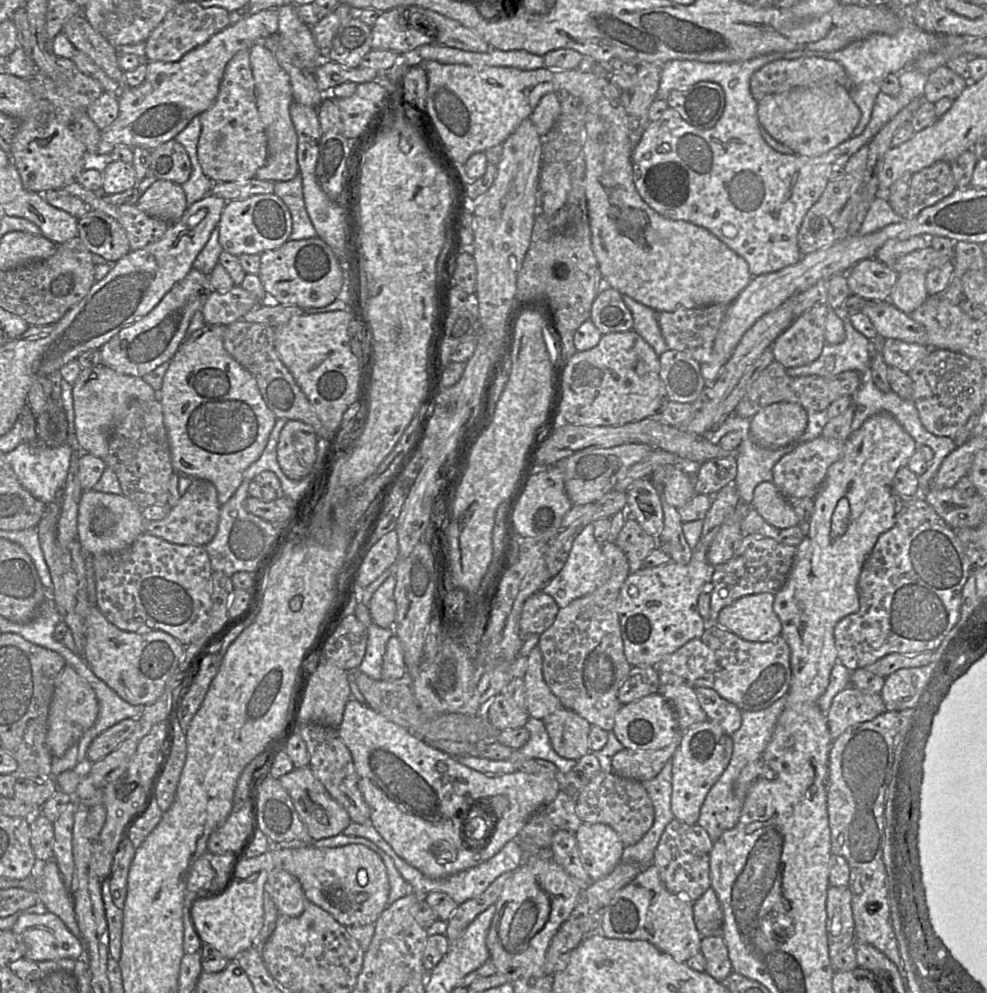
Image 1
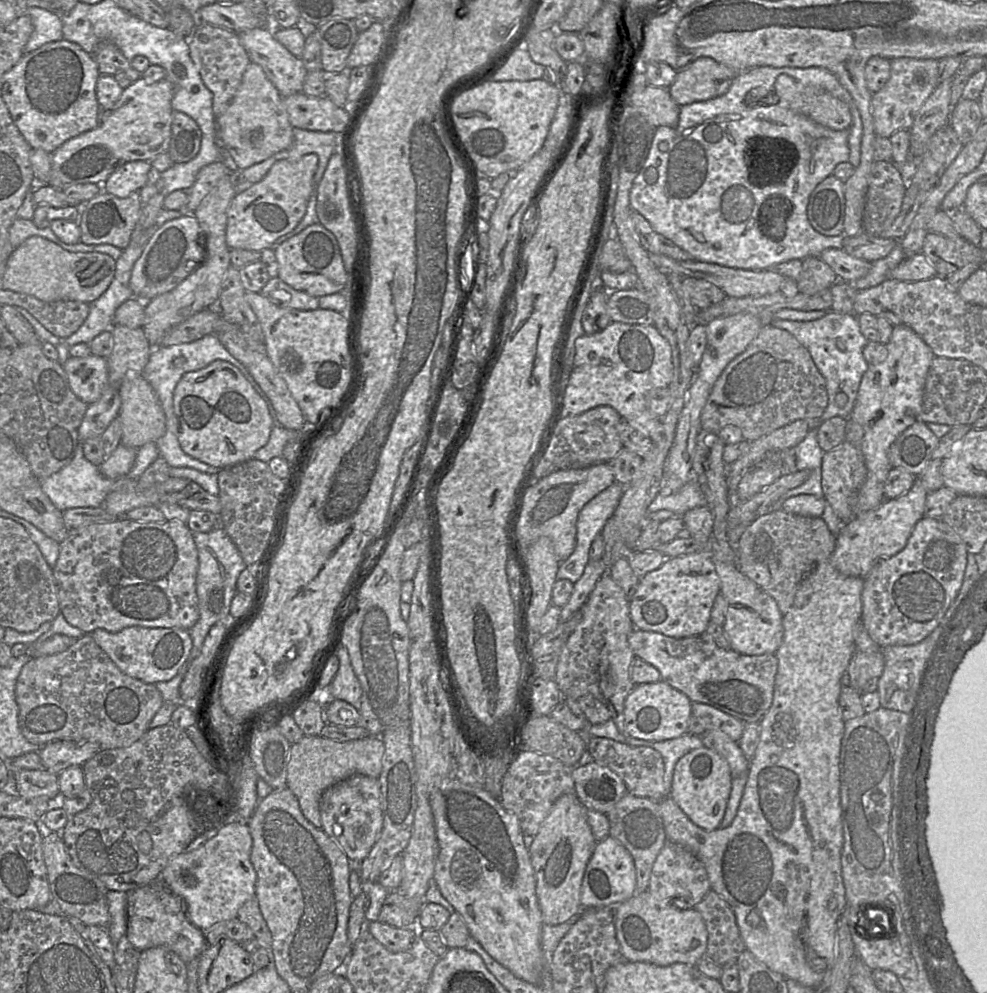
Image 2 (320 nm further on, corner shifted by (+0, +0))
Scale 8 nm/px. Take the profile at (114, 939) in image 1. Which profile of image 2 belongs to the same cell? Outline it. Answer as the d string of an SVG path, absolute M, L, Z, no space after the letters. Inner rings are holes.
M143 886L127 891L127 931L126 936L131 945L142 952L154 947L165 947L176 953L187 964L199 958L206 947L204 931L193 925L185 913L167 913L157 899L153 887Z

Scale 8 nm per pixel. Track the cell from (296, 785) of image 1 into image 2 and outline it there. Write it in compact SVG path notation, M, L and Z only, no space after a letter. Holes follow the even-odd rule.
M304 735L298 742L291 744L287 766L287 787L296 796L299 807L305 818L316 828L322 827L320 816L320 799L323 792L334 784L354 775L378 778L382 771L382 757L385 745L379 736L368 736L362 739L337 742L322 736Z

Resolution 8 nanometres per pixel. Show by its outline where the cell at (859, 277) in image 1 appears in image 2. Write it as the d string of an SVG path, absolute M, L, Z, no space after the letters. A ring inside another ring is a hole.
M827 248L819 257L833 269L839 281L847 283L854 283L867 275L872 266L872 263L868 261L850 256L843 248Z

